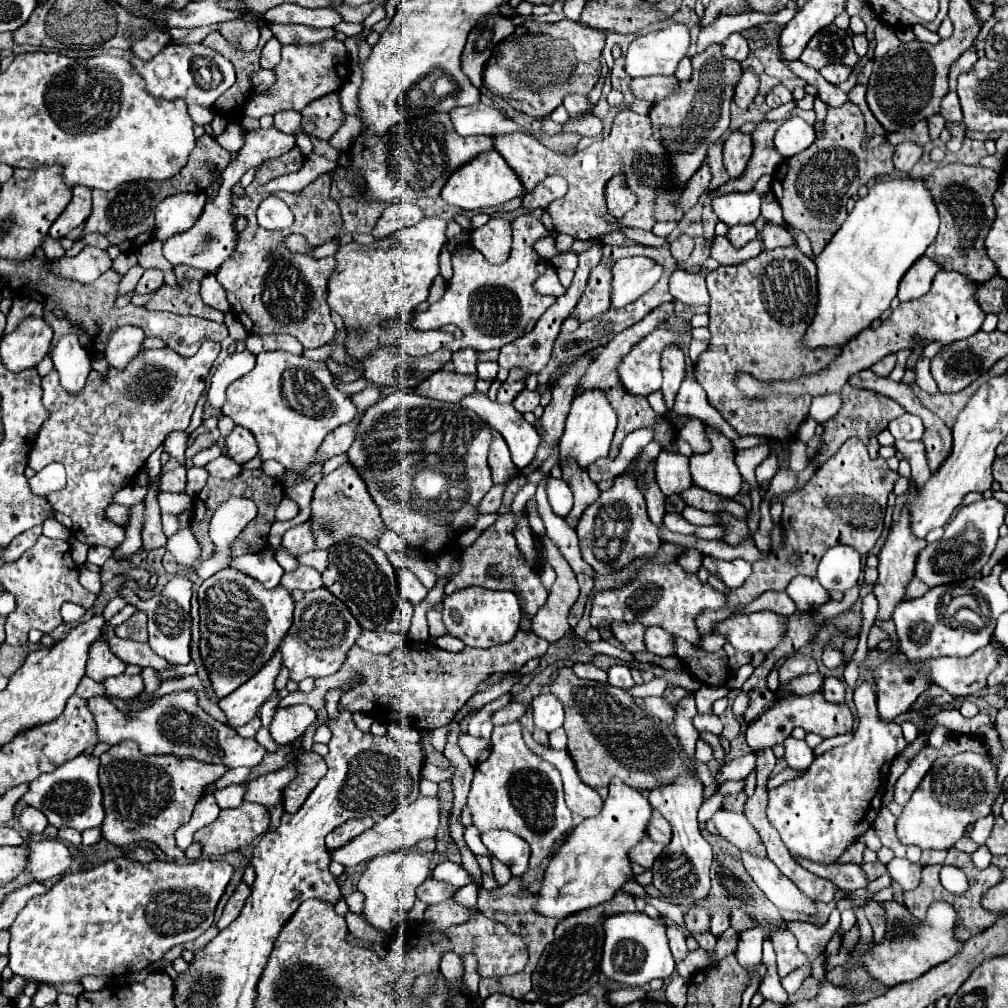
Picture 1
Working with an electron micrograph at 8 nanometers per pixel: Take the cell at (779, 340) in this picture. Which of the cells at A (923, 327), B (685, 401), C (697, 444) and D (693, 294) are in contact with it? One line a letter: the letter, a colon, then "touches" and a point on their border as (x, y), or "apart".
A: touches (780, 380)
B: touches (716, 408)
C: apart
D: touches (706, 284)

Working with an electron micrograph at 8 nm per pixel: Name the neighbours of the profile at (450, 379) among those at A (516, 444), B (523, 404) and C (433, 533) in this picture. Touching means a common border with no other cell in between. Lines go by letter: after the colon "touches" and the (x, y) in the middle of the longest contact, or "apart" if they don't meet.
A: touches (465, 396)
B: apart
C: touches (434, 399)

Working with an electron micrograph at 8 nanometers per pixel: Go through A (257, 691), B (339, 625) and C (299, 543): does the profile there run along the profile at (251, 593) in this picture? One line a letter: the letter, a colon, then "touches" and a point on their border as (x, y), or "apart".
A: touches (250, 676)
B: touches (289, 627)
C: apart

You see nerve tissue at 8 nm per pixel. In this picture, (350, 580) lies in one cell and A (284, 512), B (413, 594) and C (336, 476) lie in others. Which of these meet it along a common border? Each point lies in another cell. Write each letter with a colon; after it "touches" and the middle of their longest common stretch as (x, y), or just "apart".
A: apart
B: touches (399, 591)
C: touches (353, 536)

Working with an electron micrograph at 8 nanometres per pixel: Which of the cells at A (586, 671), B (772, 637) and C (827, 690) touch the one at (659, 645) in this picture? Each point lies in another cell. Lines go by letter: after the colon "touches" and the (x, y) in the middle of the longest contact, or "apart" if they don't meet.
A: apart
B: apart
C: apart

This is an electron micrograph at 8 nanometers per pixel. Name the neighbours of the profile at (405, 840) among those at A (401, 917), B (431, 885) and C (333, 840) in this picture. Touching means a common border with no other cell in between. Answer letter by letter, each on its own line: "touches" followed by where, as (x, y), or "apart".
A: touches (391, 851)
B: apart
C: touches (355, 837)

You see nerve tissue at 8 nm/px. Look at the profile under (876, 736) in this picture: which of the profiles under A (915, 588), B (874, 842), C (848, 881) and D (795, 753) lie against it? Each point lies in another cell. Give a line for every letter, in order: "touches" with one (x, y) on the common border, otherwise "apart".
A: apart
B: touches (864, 833)
C: touches (809, 859)
D: touches (810, 764)

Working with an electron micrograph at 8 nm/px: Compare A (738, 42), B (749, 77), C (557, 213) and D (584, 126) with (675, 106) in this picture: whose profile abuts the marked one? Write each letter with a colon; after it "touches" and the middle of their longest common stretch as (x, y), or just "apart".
A: touches (726, 56)
B: touches (736, 84)
C: touches (662, 141)
D: apart

